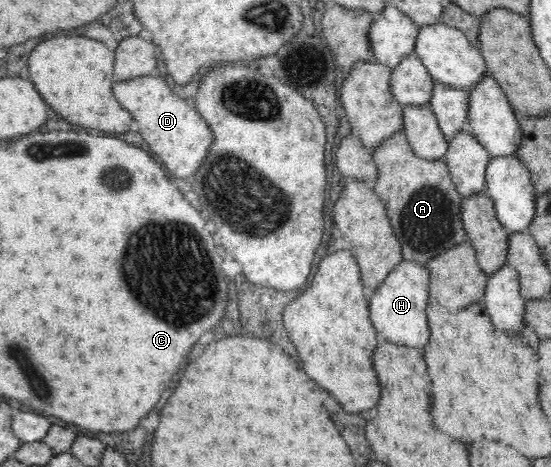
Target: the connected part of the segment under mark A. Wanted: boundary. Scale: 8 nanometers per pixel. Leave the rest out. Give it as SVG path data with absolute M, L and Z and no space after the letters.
M402 131L383 140L372 152L378 169L378 179L372 185L386 207L404 260L426 266L434 256L468 242L461 220L464 198L456 190L443 159L420 159Z

